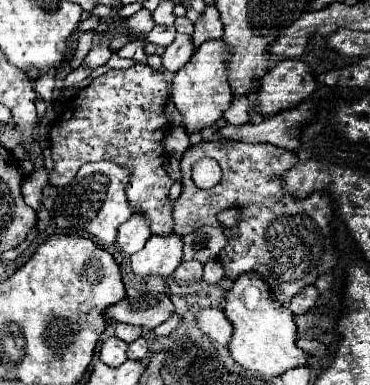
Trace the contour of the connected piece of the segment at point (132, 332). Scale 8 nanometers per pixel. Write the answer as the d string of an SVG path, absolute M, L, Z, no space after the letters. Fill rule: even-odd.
M115 323L115 335L119 339L123 339L125 343L131 343L135 341L137 337L141 337L141 327L135 327L135 325L123 325L123 323Z

